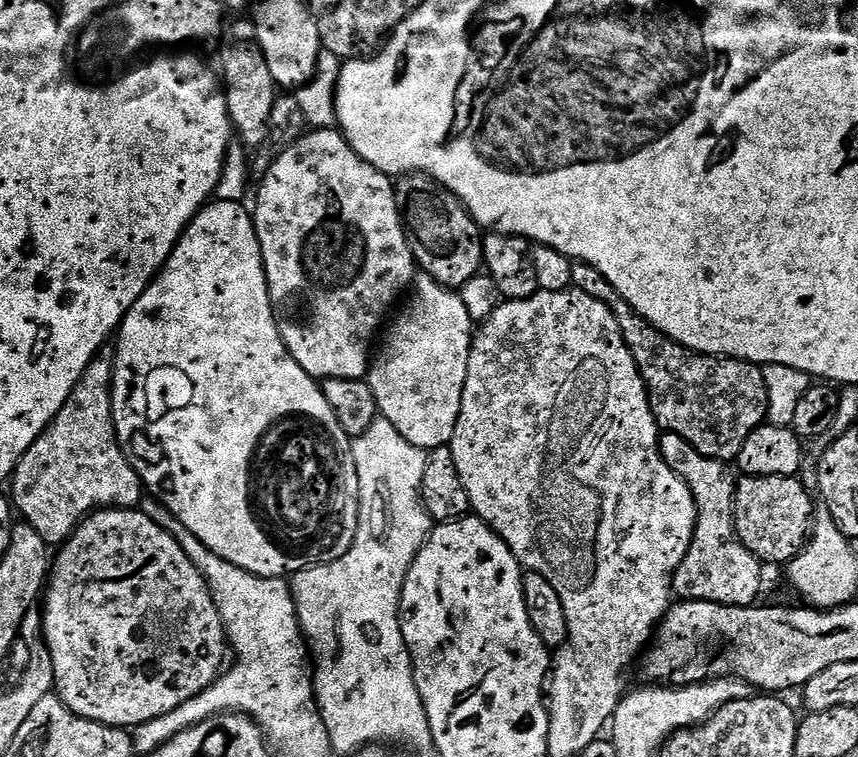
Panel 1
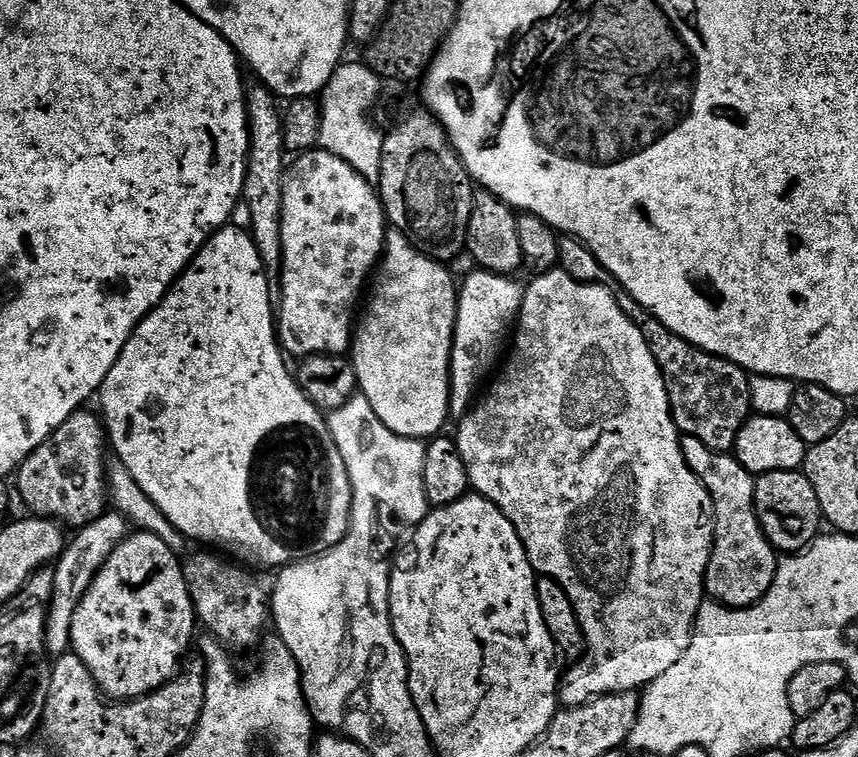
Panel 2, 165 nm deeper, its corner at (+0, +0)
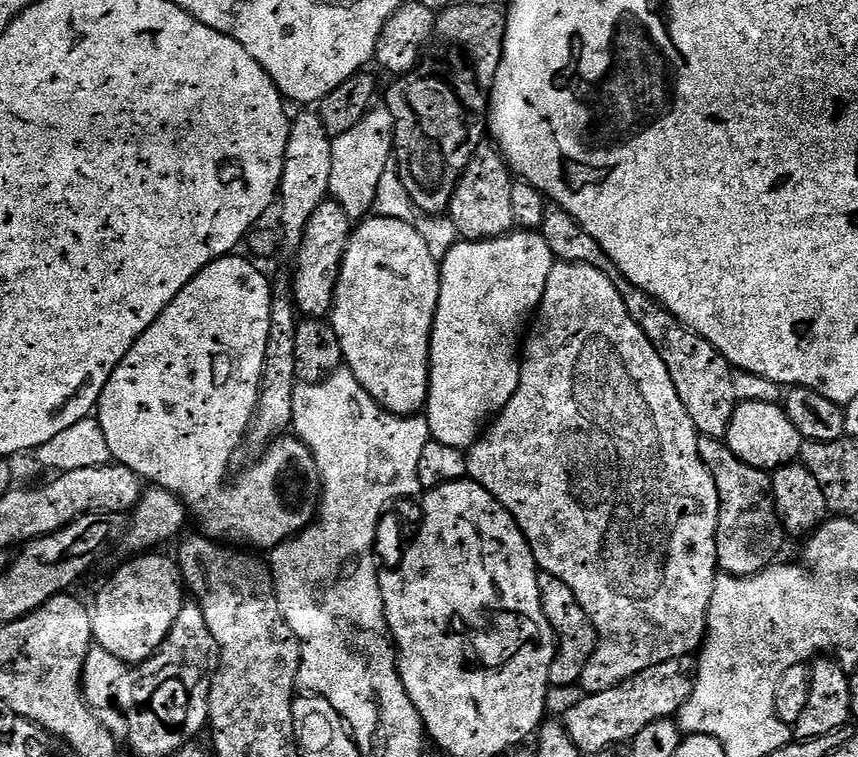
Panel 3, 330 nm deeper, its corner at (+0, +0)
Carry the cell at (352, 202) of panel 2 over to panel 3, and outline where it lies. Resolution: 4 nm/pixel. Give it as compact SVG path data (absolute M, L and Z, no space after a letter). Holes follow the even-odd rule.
M335 202L318 206L314 218L310 218L308 228L304 231L304 243L298 248L300 266L297 276L294 276L296 307L305 317L324 318L331 313L344 252L348 249L353 231L353 221L344 213L342 206Z

